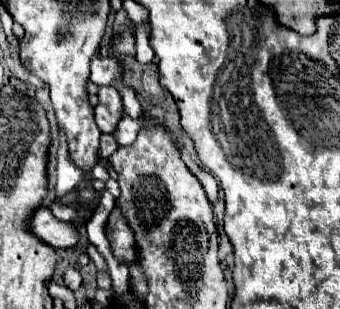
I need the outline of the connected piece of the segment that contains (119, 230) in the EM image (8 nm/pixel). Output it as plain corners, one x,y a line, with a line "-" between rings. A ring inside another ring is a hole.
117,207
109,215
106,235
111,244
113,254
119,261
127,265
135,262
134,233

